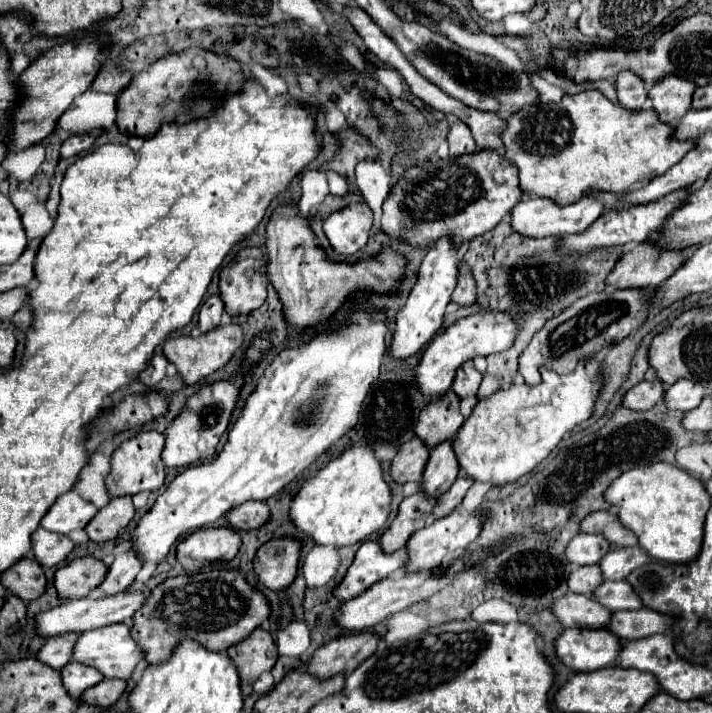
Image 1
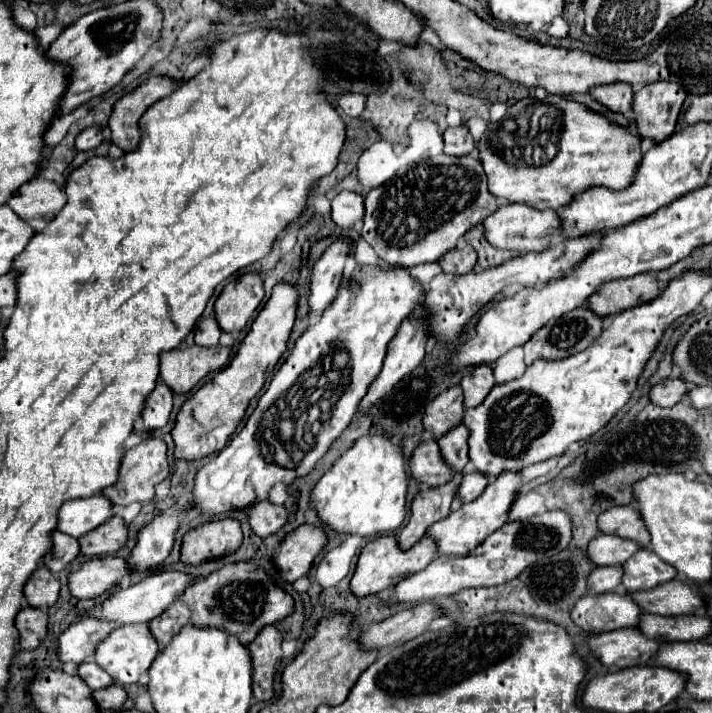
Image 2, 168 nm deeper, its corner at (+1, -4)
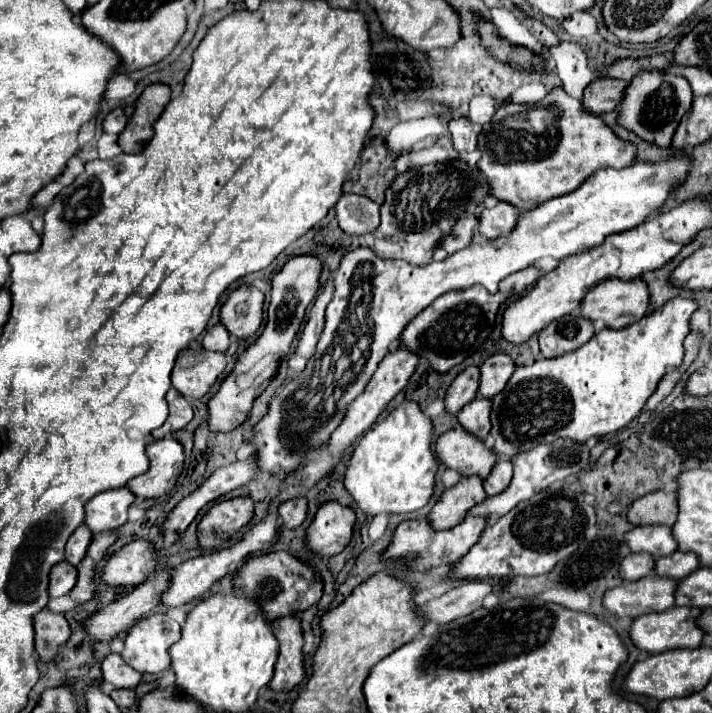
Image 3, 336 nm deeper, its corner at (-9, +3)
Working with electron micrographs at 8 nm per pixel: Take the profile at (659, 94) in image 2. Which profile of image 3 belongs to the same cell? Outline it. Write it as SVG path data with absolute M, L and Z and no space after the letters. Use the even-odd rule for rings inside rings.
M640 72L628 86L624 102L620 104L620 116L618 124L632 130L640 138L654 142L662 148L668 148L672 144L672 136L682 120L682 116L688 112L692 104L692 88L690 82L682 76L662 74L662 72Z

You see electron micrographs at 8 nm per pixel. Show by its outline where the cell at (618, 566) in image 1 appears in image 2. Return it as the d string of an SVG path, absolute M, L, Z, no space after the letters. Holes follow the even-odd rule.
M642 549L632 555L624 565L624 587L626 591L644 591L652 589L664 581L672 581L676 577L676 569L664 563L656 553Z

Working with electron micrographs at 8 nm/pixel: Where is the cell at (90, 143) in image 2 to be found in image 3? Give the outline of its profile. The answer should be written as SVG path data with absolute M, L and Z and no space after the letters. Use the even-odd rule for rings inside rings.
M116 108L116 110L112 110L112 112L104 118L102 130L104 130L104 134L120 134L120 132L124 130L126 122L128 122L126 110L124 110L124 108Z

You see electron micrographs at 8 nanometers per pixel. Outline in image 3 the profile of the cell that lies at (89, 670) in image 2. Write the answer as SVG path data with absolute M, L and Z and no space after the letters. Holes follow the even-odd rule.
M114 638L111 642L110 653L104 662L102 662L102 678L109 687L116 688L136 688L138 682L142 680L140 672L134 672L124 660L120 658L120 652L123 650L123 641Z

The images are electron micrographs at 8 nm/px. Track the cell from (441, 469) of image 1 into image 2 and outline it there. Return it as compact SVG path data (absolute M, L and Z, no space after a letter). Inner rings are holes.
M464 423L456 425L454 431L440 437L438 445L442 449L444 461L450 467L454 467L456 471L464 469L464 465L468 463L468 427L464 427Z

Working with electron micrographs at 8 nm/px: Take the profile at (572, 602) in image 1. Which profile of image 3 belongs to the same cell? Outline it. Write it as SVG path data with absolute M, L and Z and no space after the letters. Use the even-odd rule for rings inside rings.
M650 574L636 582L624 582L622 586L608 590L602 604L618 618L638 618L642 614L662 612L674 606L674 588L674 580L662 580Z

